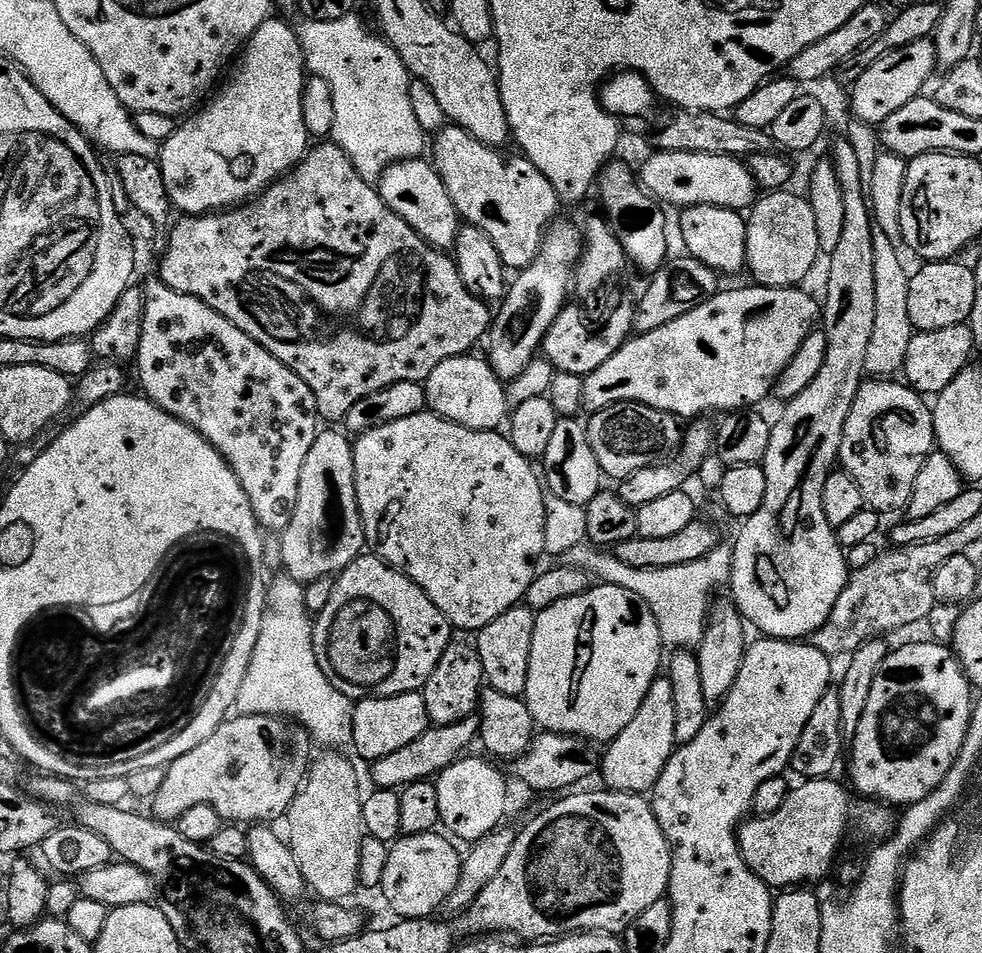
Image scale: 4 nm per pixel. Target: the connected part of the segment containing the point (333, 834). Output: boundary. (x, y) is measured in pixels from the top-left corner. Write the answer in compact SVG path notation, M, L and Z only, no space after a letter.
M344 754L324 755L328 756L313 763L304 787L288 807L287 816L296 816L296 820L286 820L286 839L294 850L294 858L298 858L298 870L302 870L309 889L316 891L319 899L344 902L352 891L360 888L358 858L366 835L362 818L364 796L356 768L340 756Z

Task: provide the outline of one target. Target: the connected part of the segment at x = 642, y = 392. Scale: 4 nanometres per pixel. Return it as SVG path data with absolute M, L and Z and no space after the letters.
M751 286L752 288L732 288L729 292L720 290L715 296L712 296L702 305L697 306L694 310L690 310L688 314L682 314L680 318L675 318L672 322L667 322L664 326L659 326L656 330L650 330L649 333L633 335L624 345L620 347L610 358L606 358L606 362L602 362L602 366L598 366L598 370L594 370L588 376L584 377L584 408L589 413L600 412L603 408L609 408L615 404L645 404L659 412L669 412L671 416L677 418L704 418L708 412L720 412L719 414L731 414L741 410L752 410L769 395L773 395L776 384L780 377L783 376L785 370L792 365L793 358L798 354L798 350L802 346L804 339L814 331L812 324L821 319L822 308L816 300L808 292L803 292L803 287L794 288L766 288L763 286Z

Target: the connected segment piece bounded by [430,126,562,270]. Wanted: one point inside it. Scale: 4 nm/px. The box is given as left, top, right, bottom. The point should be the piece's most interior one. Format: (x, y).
(511, 201)

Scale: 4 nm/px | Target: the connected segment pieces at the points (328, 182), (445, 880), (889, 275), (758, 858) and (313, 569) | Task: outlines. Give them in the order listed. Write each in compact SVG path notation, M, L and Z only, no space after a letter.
M320 142L313 147L304 159L280 179L265 188L259 196L239 205L229 207L228 212L213 210L207 214L191 214L185 220L178 219L171 225L168 233L168 245L159 257L160 272L158 278L170 290L178 290L187 296L198 298L215 312L220 312L227 320L234 322L238 330L242 330L254 342L258 342L278 362L282 362L314 394L316 410L321 421L336 420L343 422L346 414L350 414L354 402L366 398L370 394L378 394L378 390L386 390L386 386L394 386L398 382L414 382L415 384L427 380L434 366L442 366L455 356L462 356L473 351L476 343L487 337L494 312L485 301L474 295L462 282L456 269L456 261L451 255L441 249L429 248L428 243L421 238L386 202L381 198L379 191L369 181L363 180L354 170L348 155L335 142Z
M434 831L417 836L404 836L391 845L386 874L379 887L384 891L389 906L397 912L397 917L406 920L431 917L439 913L446 898L454 894L454 886L458 886L460 881L462 852L455 848L457 845L447 835L440 835L439 831Z
M873 223L874 238L874 330L870 337L870 346L866 350L865 373L872 378L892 378L903 373L906 362L906 350L914 329L910 322L910 272L904 269L900 261L901 249L891 243L882 231L882 227Z
M836 778L804 780L789 791L786 802L782 802L782 810L769 816L745 819L738 829L738 839L746 866L750 866L752 873L773 890L812 886L815 880L822 879L831 870L832 863L833 868L837 863L836 855L848 836L848 827L856 812L857 822L870 835L887 837L894 827L894 816L888 813L891 811L876 802L860 802L864 804L856 808L853 793L845 788Z
M321 431L317 435L314 446L310 446L310 454L306 454L306 463L302 465L298 502L292 521L279 537L279 540L281 539L280 560L284 563L283 571L303 585L314 582L318 578L335 577L351 566L366 548L364 523L360 517L360 507L356 497L353 441L343 431L340 432Z

